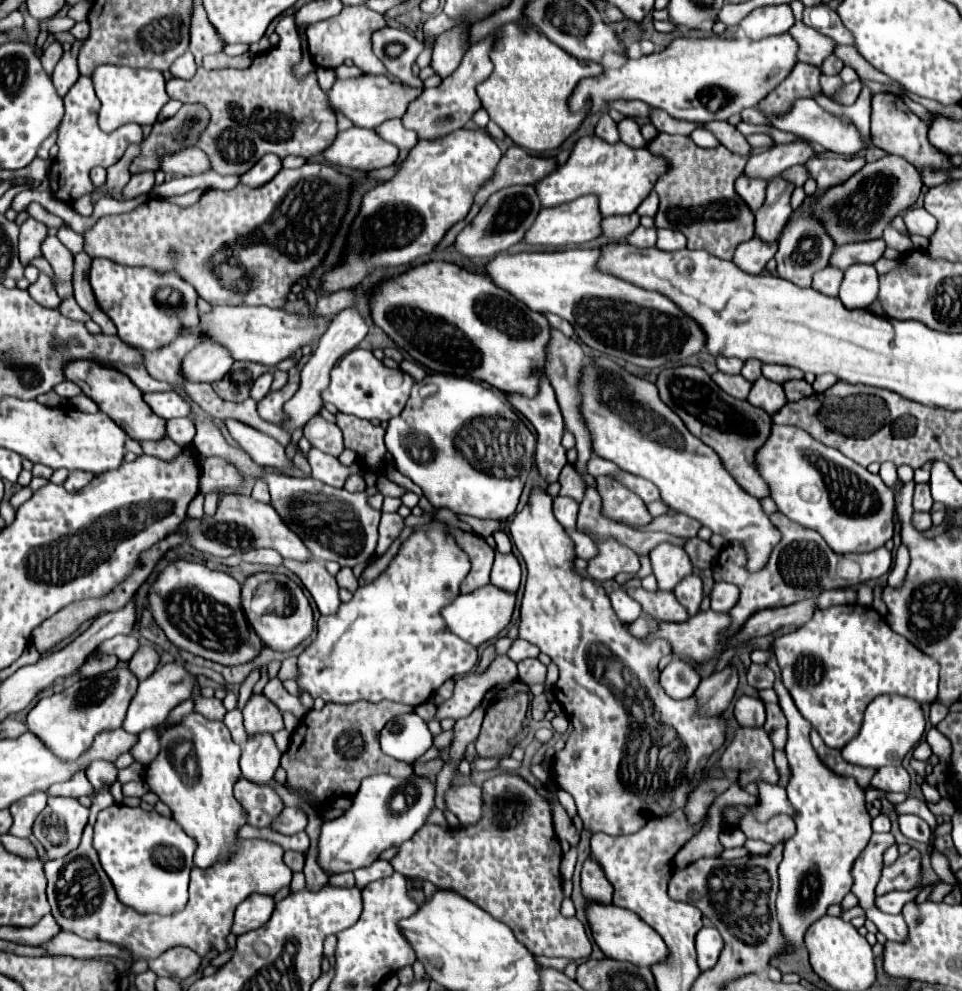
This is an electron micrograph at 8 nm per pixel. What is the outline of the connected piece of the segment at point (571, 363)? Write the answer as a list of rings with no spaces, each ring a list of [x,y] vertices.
[[[551,329],[551,343],[547,345],[547,367],[545,367],[545,373],[555,389],[555,395],[557,395],[557,403],[561,407],[561,413],[563,413],[563,419],[565,419],[565,427],[575,435],[577,439],[577,445],[575,449],[579,451],[579,459],[577,459],[577,465],[585,471],[585,463],[587,459],[591,457],[591,437],[589,437],[589,431],[579,415],[579,393],[577,393],[577,383],[579,383],[579,377],[581,377],[581,367],[583,367],[583,359],[585,359],[585,353],[581,349],[581,345],[577,341],[573,341],[571,337],[565,337],[561,331],[555,331]]]

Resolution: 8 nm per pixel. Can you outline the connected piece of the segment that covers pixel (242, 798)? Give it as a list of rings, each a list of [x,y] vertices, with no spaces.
[[[243,777],[235,783],[235,799],[247,811],[247,823],[253,827],[269,827],[285,807],[271,785],[251,783]]]

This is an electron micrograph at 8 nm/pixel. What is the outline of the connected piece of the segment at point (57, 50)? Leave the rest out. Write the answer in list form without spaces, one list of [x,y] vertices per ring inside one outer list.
[[[59,41],[51,43],[51,45],[43,51],[43,55],[41,55],[41,63],[43,63],[43,69],[47,69],[49,77],[51,77],[53,69],[55,69],[57,61],[61,59],[61,55],[63,55],[63,49],[61,49],[61,43],[59,43]]]

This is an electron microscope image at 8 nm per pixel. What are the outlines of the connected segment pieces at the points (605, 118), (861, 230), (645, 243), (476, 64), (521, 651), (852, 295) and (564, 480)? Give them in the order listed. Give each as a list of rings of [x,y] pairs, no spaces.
[[[603,111],[597,127],[595,127],[595,135],[599,135],[601,139],[609,141],[609,143],[617,143],[619,141],[619,133],[617,133],[617,125],[615,121],[609,117],[609,111]]]
[[[883,155],[881,159],[867,163],[861,171],[851,175],[847,183],[829,187],[819,197],[819,203],[815,203],[815,215],[819,215],[819,223],[827,227],[827,233],[835,241],[835,247],[879,239],[885,227],[889,227],[889,223],[899,213],[903,213],[917,201],[921,187],[923,179],[911,163],[897,155]]]
[[[639,225],[633,231],[633,235],[627,235],[625,241],[631,243],[631,245],[635,245],[635,247],[655,247],[657,233],[655,233],[655,229],[645,229],[643,225]]]
[[[491,33],[479,43],[471,45],[455,73],[445,77],[437,89],[425,89],[423,95],[409,105],[405,117],[401,119],[403,125],[415,131],[419,139],[439,139],[439,137],[449,135],[451,131],[461,129],[473,117],[473,113],[481,107],[475,87],[477,83],[487,79],[487,75],[493,71],[493,63],[489,61],[489,51],[495,45],[495,39],[497,39],[497,33]]]
[[[519,637],[515,639],[515,643],[513,643],[507,652],[508,656],[515,663],[518,663],[519,661],[526,658],[537,658],[539,653],[540,650],[538,647]]]
[[[851,265],[845,271],[839,299],[849,309],[867,309],[879,293],[879,275],[873,265]]]
[[[565,465],[561,475],[559,475],[559,483],[561,483],[561,491],[559,495],[567,495],[571,499],[575,499],[579,503],[579,499],[583,499],[583,491],[585,491],[585,483],[583,479],[573,471],[571,465]]]

